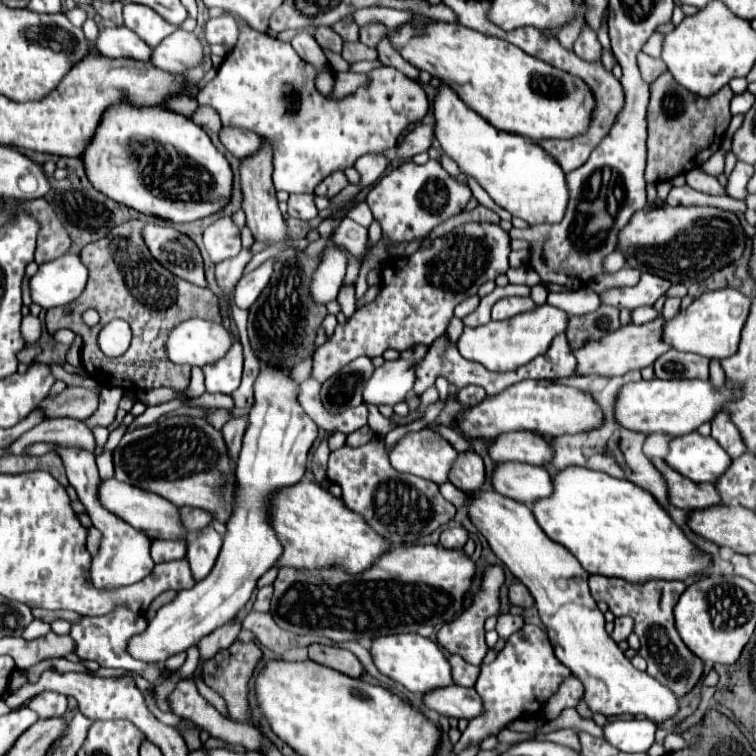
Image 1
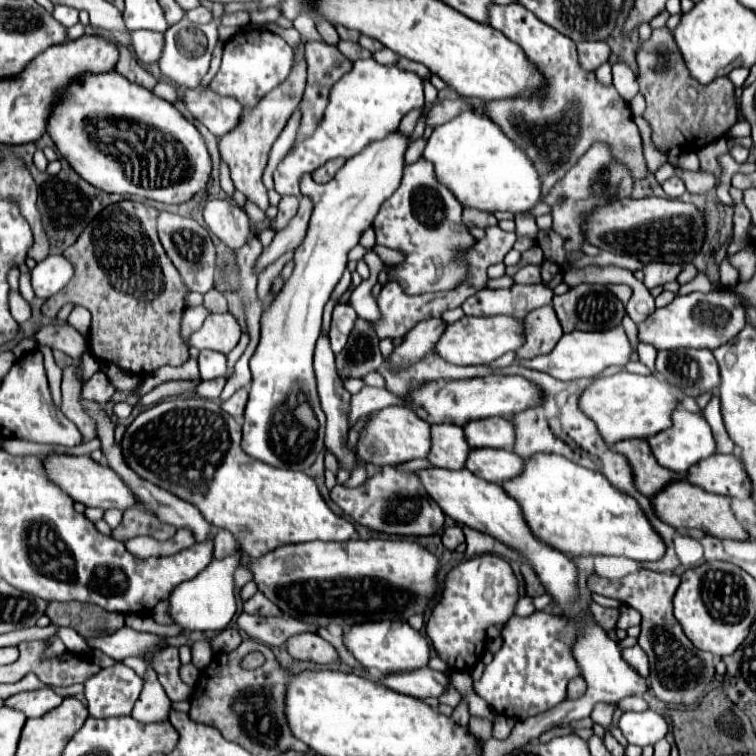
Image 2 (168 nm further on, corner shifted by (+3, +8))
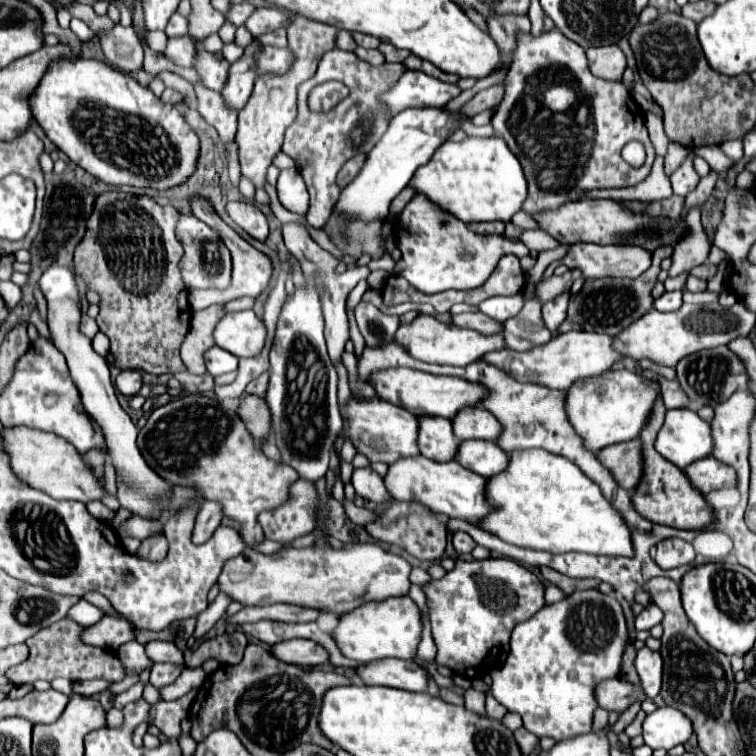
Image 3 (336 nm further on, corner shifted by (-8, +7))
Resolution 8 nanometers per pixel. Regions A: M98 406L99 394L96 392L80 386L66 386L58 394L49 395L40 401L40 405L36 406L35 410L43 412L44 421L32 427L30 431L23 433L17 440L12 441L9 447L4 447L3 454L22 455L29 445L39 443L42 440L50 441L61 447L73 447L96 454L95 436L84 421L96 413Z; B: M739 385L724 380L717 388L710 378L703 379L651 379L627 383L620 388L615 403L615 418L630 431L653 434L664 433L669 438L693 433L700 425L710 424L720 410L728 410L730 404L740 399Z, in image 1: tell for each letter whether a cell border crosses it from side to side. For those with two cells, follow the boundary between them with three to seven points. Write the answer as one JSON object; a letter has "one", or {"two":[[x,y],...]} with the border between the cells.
{"A":{"two":[[44,420],[55,417],[69,417],[83,421]]},"B":"one"}

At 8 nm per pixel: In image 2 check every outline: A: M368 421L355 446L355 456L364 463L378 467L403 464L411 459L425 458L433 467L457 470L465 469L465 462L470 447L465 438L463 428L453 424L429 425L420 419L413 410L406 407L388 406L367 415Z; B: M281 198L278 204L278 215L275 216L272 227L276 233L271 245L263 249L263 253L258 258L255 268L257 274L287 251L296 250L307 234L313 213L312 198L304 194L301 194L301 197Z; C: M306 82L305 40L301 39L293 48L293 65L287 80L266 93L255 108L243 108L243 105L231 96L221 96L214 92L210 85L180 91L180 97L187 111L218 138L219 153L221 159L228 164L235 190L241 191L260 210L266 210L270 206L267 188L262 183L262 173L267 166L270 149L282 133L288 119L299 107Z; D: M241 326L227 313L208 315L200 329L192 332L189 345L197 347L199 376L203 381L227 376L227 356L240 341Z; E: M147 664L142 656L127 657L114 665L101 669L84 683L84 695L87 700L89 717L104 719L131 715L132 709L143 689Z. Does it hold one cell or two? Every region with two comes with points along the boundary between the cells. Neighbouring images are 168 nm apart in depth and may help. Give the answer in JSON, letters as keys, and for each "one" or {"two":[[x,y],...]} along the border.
{"A":{"two":[[431,425],[429,427],[430,447],[425,457]]},"B":{"two":[[299,197],[294,216],[283,228],[276,232]]},"C":{"two":[[242,107],[238,124],[218,139]]},"D":{"two":[[199,350],[211,349],[219,351],[226,356]]},"E":{"two":[[121,662],[129,666],[143,679]]}}

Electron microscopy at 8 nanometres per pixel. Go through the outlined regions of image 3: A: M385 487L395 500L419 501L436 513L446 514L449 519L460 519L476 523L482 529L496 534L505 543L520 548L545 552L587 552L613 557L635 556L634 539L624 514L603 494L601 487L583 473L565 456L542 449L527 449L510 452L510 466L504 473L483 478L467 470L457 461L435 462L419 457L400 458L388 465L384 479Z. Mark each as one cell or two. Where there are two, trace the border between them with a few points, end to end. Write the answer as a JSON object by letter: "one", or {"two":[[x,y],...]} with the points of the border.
{"A":{"two":[[488,478],[486,494],[494,508],[481,520],[475,522]]}}

